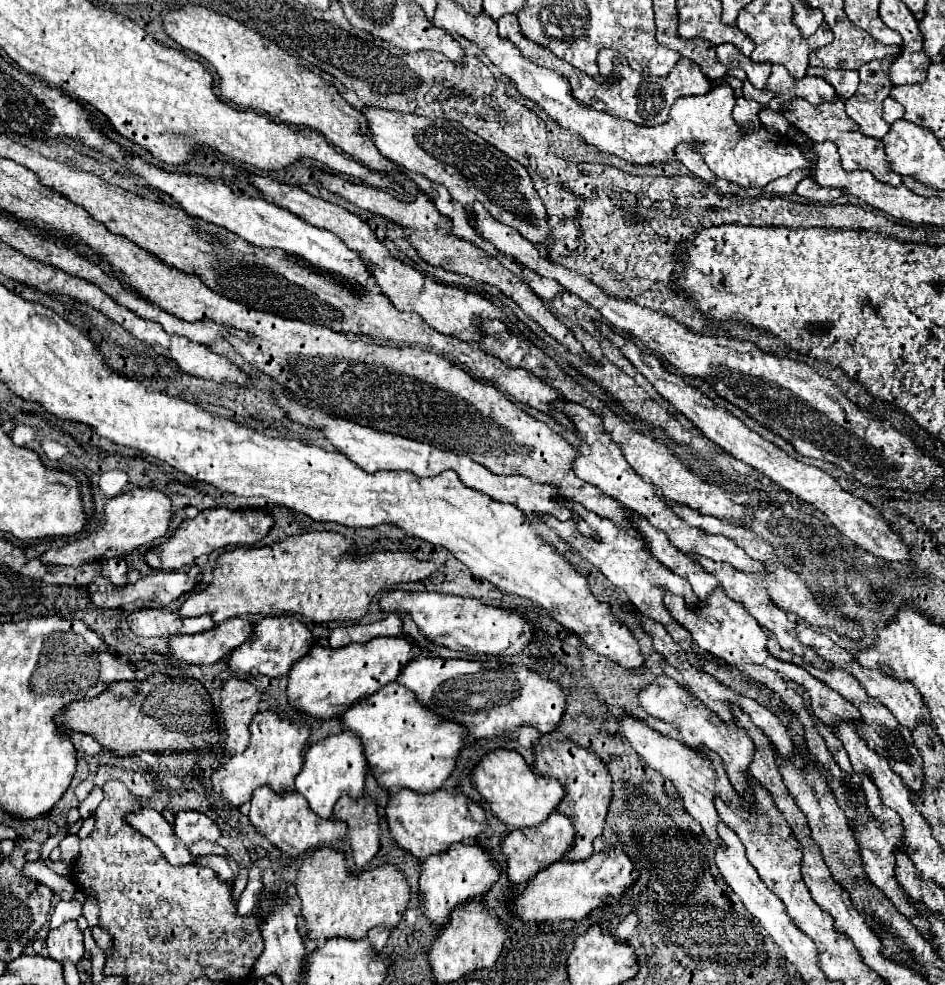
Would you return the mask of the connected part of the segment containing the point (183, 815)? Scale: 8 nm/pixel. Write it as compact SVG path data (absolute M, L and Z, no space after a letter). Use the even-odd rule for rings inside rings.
M180 810L176 814L176 820L174 820L174 834L184 844L192 844L196 840L216 842L220 836L220 828L206 814L192 812L192 810Z

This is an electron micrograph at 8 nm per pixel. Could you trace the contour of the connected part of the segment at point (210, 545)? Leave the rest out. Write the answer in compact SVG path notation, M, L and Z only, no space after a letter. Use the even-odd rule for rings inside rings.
M212 508L200 512L196 518L186 520L178 530L176 536L170 536L164 544L158 544L158 548L150 550L144 560L150 568L158 570L180 570L182 566L192 564L196 558L204 554L212 554L218 548L226 546L246 546L262 540L274 526L274 518L266 514L264 510L248 508L248 510L228 510L228 508Z

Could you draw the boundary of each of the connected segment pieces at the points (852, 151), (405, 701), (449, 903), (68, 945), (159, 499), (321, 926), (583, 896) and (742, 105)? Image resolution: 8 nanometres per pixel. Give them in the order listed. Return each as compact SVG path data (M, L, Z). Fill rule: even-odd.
M792 98L784 104L782 114L792 126L806 132L814 142L834 142L838 146L840 164L844 166L844 170L868 170L874 174L876 180L886 182L890 186L900 186L902 176L894 174L890 170L890 166L886 166L886 154L882 150L882 142L876 138L866 138L858 130L858 126L854 126L854 122L850 122L850 118L846 114L836 116L836 114L832 114L832 108L834 108L834 102L822 102L822 104L814 106L802 98Z
M398 682L356 702L344 714L344 728L358 734L364 744L368 768L388 790L410 788L414 792L434 792L452 776L460 752L466 748L468 730L456 720L448 720L422 706L414 692Z
M454 844L446 852L426 858L422 862L420 876L420 892L424 894L422 902L426 908L424 914L432 922L436 922L436 926L446 926L450 920L450 912L456 908L456 904L486 894L500 878L500 870L500 864L486 850L482 850L482 846L476 844Z
M76 920L64 922L60 928L50 930L46 948L50 958L62 962L62 960L72 960L74 964L82 958L84 954L84 944L82 944L82 930L78 928Z
M132 488L122 496L110 498L106 506L106 514L102 518L102 526L94 530L90 536L76 540L68 546L48 550L42 556L46 564L62 564L62 566L82 566L86 562L98 562L114 556L130 556L146 546L152 546L160 538L168 534L170 520L174 514L172 500L162 490L148 490L148 488Z
M320 846L304 860L298 880L296 880L296 888L302 900L302 918L306 920L306 930L308 930L310 940L314 942L324 942L328 938L338 938L338 936L340 938L366 938L368 930L376 926L394 928L400 922L406 910L406 904L410 900L410 886L406 882L406 876L396 866L384 864L384 866L354 874L346 866L344 852L338 852L328 846Z
M600 852L582 862L562 860L538 872L528 882L524 892L514 900L514 912L526 922L582 920L598 906L610 906L620 900L634 886L638 876L638 866L626 852Z
M739 97L736 99L732 116L734 116L734 120L738 122L738 126L742 126L742 128L746 128L746 130L754 130L754 128L762 126L760 120L758 120L760 108L763 108L763 106L758 104L758 102Z

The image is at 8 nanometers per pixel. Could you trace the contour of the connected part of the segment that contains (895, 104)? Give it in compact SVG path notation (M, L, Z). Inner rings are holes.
M888 96L884 100L884 118L886 118L886 122L896 122L896 120L902 118L902 114L904 114L904 108L900 106L900 102L894 100L892 96Z

